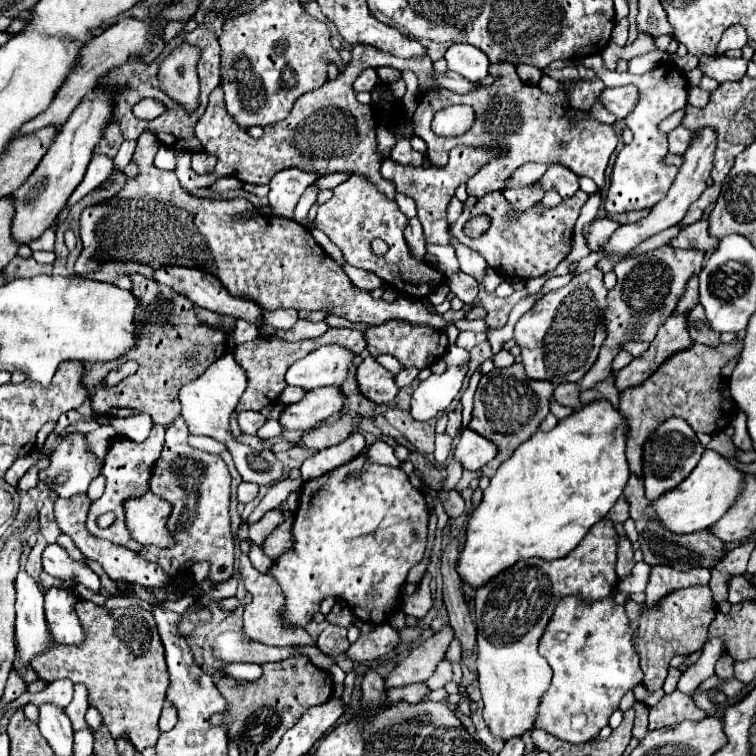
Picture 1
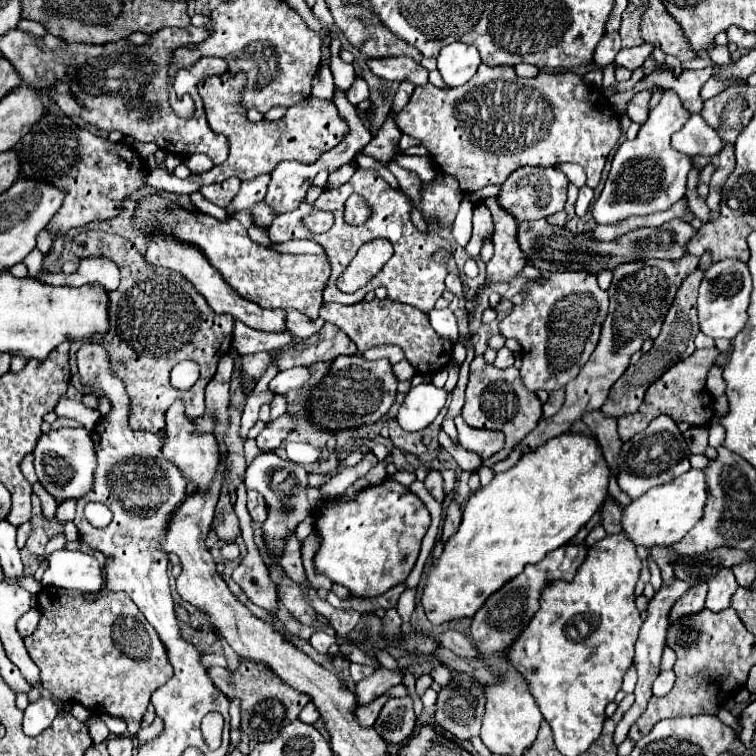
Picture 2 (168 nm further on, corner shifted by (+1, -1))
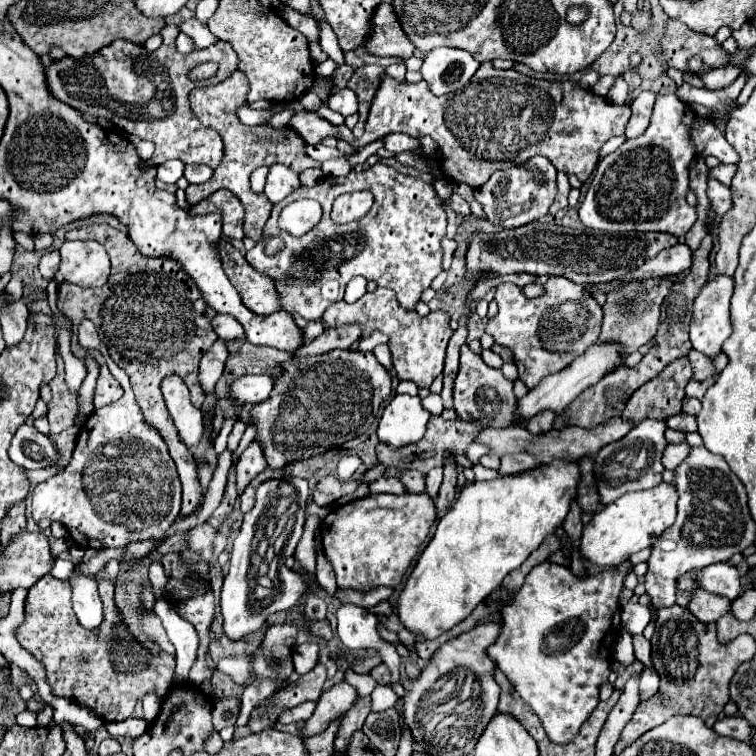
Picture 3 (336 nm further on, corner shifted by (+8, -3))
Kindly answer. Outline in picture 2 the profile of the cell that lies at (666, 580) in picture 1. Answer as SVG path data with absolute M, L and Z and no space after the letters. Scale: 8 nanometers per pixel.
M676 579L670 587L664 585L664 587L654 595L654 599L652 599L650 605L648 605L648 617L646 617L644 623L642 623L640 635L638 635L638 641L636 641L636 655L634 655L634 663L636 663L636 669L638 669L638 683L636 683L636 689L634 689L636 701L634 701L634 705L624 713L624 717L622 717L622 719L618 721L618 725L616 725L614 739L612 739L616 745L620 745L620 743L626 739L626 733L628 733L630 725L634 723L634 719L638 719L638 717L644 713L644 707L646 707L648 699L652 697L652 683L654 683L654 679L656 679L658 673L660 673L660 667L658 667L658 665L660 665L662 649L664 649L664 645L666 645L668 615L670 615L670 609L672 609L672 605L676 603L676 599L678 599L680 595L684 595L686 591L688 591L688 583Z

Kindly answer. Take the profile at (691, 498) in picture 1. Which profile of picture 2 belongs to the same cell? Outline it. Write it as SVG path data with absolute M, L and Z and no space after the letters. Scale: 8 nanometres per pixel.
M690 469L688 473L672 479L666 485L652 487L642 497L630 501L622 509L622 531L636 547L656 547L656 545L672 545L680 541L702 517L702 509L706 503L708 487L704 471Z

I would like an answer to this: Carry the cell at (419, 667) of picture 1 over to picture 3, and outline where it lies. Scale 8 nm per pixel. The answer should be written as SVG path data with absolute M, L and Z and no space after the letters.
M341 681L333 685L329 691L325 691L317 701L317 709L313 717L305 721L305 727L303 727L305 737L321 733L333 719L345 715L355 705L357 697L359 697L357 689L347 681Z

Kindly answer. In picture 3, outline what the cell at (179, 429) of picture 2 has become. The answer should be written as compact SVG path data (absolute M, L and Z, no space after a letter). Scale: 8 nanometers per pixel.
M173 375L161 383L161 391L169 409L169 415L177 427L179 439L189 447L197 447L203 437L203 413L191 405L189 389L181 377Z

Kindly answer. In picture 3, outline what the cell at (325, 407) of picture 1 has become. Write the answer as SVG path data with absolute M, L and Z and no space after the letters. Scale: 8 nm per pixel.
M253 441L239 457L237 463L237 487L239 493L243 493L243 489L257 477L257 473L261 473L265 469L267 461L263 455L263 449L259 445L259 441Z

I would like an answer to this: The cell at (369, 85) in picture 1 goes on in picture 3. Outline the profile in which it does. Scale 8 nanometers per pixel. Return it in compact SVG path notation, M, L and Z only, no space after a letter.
M345 87L345 89L341 89L339 93L331 95L327 105L329 105L333 111L339 111L343 117L347 117L347 115L353 115L353 113L357 111L359 101L357 101L357 95L353 93L353 89Z

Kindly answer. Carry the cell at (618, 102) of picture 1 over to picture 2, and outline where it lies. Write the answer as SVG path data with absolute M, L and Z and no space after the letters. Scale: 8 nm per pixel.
M640 91L640 93L630 101L630 105L628 105L628 115L630 115L630 119L632 119L634 123L638 123L638 125L646 123L648 113L650 113L650 109L648 109L650 97L652 97L650 91Z

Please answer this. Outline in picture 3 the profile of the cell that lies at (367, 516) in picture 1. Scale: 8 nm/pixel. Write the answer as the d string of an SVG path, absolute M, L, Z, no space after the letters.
M377 493L331 509L321 521L321 543L323 553L335 571L337 585L363 593L375 587L395 589L403 581L421 543L427 539L433 521L435 503L427 493Z

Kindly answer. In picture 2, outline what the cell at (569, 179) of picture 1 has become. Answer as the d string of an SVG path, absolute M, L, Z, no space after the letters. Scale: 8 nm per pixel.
M520 167L504 181L504 185L500 185L496 199L504 211L516 215L516 221L522 223L562 211L566 205L566 189L568 177L558 167Z

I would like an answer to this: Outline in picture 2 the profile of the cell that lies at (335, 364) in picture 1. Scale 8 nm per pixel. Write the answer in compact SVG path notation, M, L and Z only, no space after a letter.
M292 367L292 369L280 371L270 381L270 389L272 389L272 393L296 391L296 389L302 389L308 381L310 381L310 371L306 367Z

